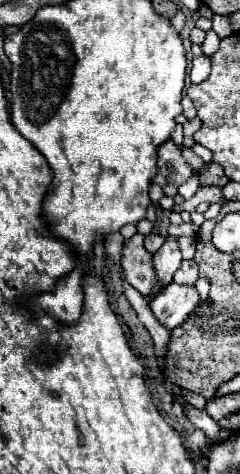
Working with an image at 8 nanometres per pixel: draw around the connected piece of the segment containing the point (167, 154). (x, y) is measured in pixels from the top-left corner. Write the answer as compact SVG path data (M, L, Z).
M164 142L160 148L158 148L158 174L154 178L154 182L158 186L168 186L168 184L174 184L174 186L180 186L184 184L188 178L192 176L200 176L198 170L194 170L182 156L182 150L172 142Z

